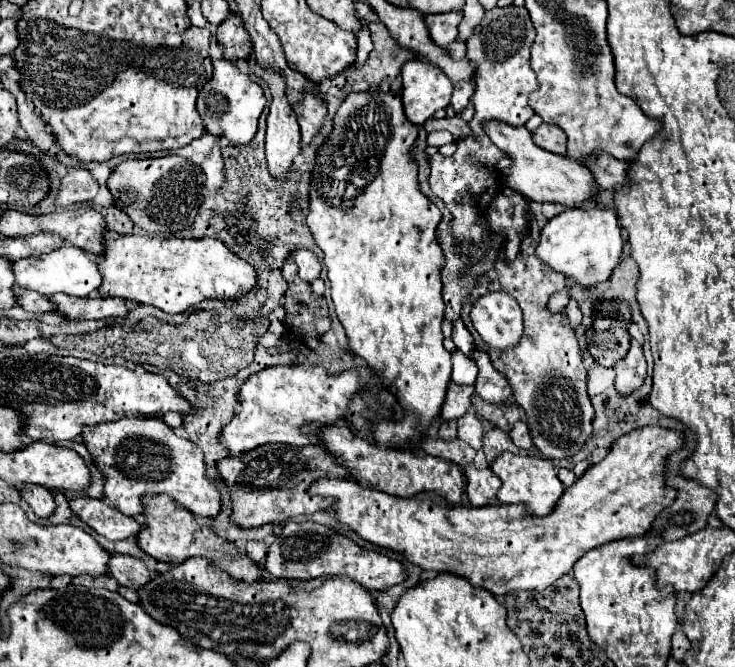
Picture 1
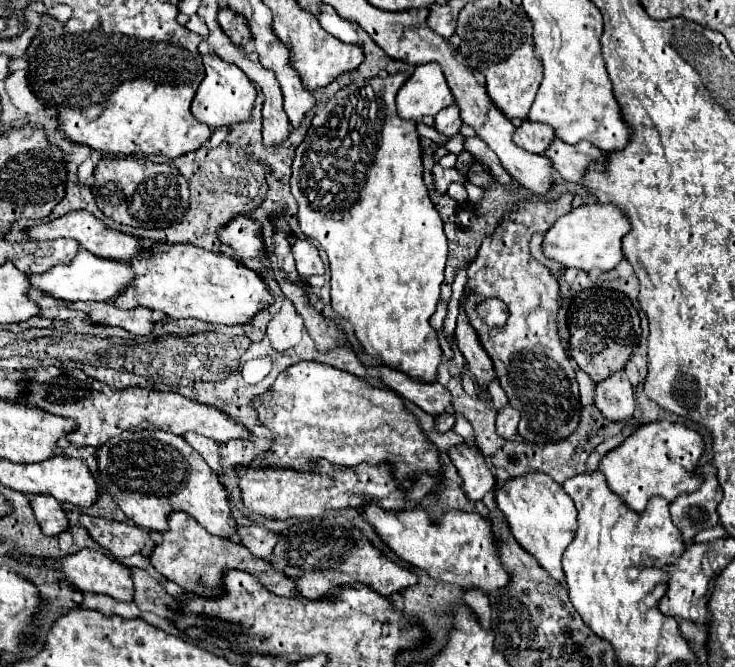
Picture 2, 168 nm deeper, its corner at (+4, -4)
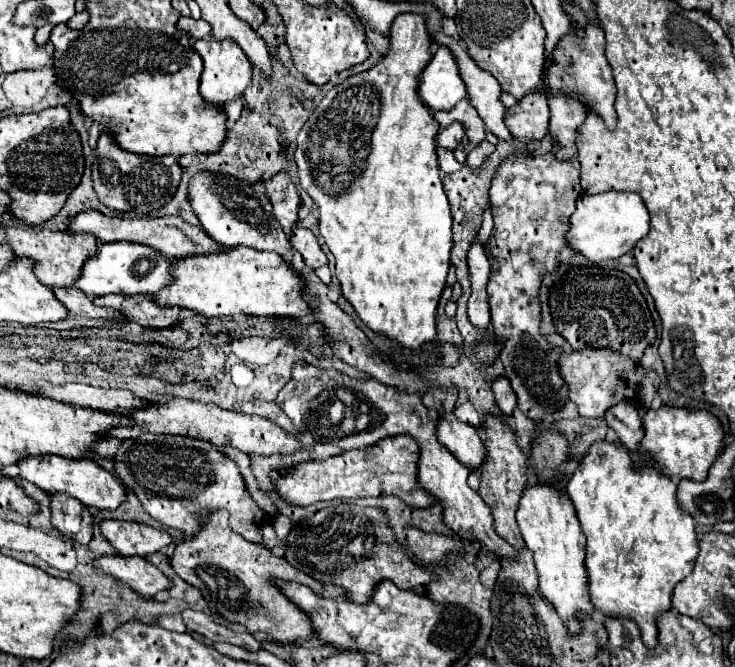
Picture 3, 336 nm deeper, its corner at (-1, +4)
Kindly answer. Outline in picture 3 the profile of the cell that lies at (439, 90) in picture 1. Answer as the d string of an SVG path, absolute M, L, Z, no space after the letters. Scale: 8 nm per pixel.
M438 47L422 73L420 97L434 111L448 111L466 95L466 85L460 77L454 53L448 47Z

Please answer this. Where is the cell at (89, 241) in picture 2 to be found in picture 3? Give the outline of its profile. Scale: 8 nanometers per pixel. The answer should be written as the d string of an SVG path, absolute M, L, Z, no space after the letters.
M84 211L82 215L76 215L70 223L70 231L74 233L92 233L100 241L134 241L142 245L150 245L158 251L162 251L170 259L184 259L190 255L212 255L224 251L220 243L210 239L202 227L190 225L182 219L176 219L174 215L168 217L156 217L156 219L130 219L130 217L108 217L98 211Z

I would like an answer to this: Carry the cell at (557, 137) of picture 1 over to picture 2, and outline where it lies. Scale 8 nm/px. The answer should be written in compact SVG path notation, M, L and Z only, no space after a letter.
M523 121L517 127L517 133L513 135L513 141L531 153L547 151L553 139L555 139L553 127L547 127L545 123L533 123L533 121Z

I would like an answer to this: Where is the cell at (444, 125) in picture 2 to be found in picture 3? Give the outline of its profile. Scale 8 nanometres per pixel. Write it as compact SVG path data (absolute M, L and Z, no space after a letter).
M452 123L450 127L446 127L438 133L438 145L448 151L456 151L460 147L462 137L464 137L464 127L460 123Z

